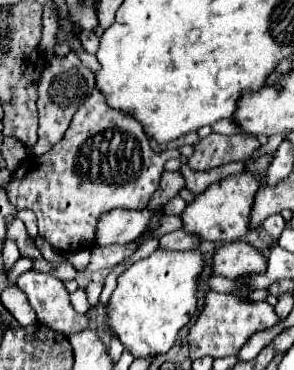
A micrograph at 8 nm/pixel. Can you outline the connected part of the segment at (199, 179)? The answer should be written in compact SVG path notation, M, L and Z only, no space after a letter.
M230 162L230 164L222 164L218 168L212 168L212 170L204 170L204 172L196 172L196 170L190 170L186 164L182 164L180 172L186 180L186 188L196 196L200 192L204 192L212 182L218 182L222 176L228 176L228 174L234 174L234 172L240 172L245 169L244 162Z

